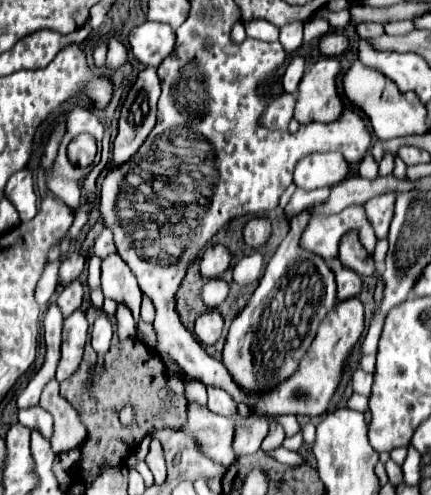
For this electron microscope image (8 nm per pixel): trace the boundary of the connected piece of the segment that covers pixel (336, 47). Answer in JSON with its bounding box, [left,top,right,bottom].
[319,33,347,57]

